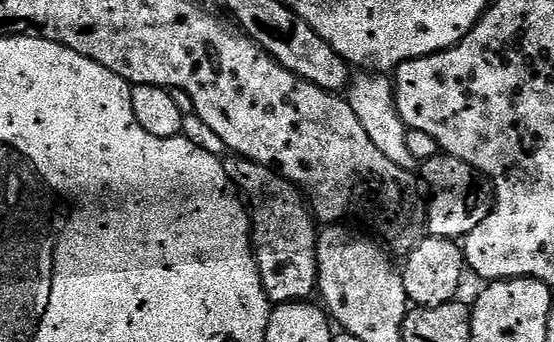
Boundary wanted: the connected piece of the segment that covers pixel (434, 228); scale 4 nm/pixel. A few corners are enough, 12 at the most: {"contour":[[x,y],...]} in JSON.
{"contour":[[455,157],[421,162],[431,237],[465,239],[488,219],[486,178]]}

